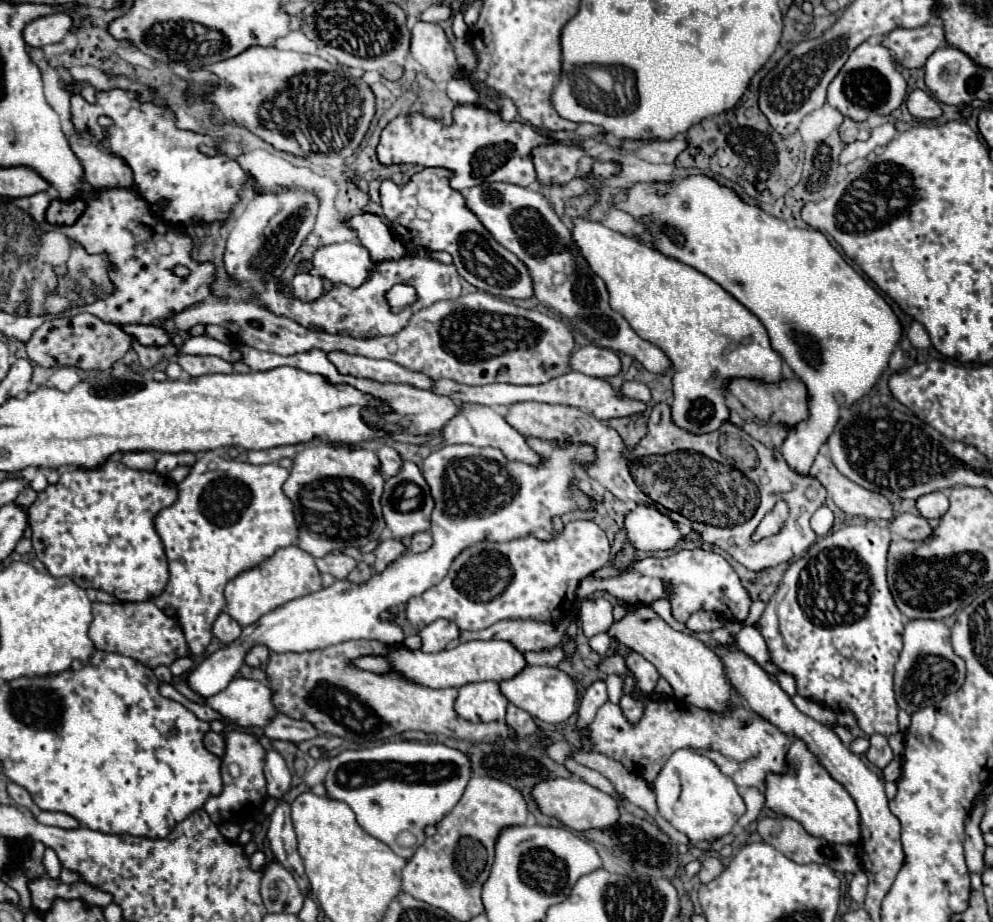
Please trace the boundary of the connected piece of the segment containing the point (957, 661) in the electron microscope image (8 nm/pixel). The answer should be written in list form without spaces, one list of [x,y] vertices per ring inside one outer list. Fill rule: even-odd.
[[[910,620],[904,628],[904,650],[894,670],[894,692],[898,706],[914,714],[936,700],[942,700],[950,690],[956,692],[964,684],[964,660],[954,656],[950,630],[942,620]]]

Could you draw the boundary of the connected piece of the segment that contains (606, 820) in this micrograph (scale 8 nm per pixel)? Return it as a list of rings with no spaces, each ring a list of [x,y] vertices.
[[[578,778],[542,780],[532,788],[532,798],[536,800],[542,814],[558,818],[564,826],[576,832],[584,832],[590,828],[612,828],[618,822],[618,802]]]

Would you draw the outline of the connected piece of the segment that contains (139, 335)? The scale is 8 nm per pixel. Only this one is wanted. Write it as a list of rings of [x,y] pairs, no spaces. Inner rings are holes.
[[[124,324],[120,326],[126,334],[130,334],[142,346],[166,346],[170,342],[168,332],[160,326],[146,326],[146,324]]]

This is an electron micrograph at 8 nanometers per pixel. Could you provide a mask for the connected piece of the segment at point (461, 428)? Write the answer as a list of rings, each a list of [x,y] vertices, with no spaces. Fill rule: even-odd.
[[[462,404],[458,408],[456,416],[452,420],[448,420],[438,432],[444,440],[444,444],[492,446],[492,448],[500,448],[508,460],[518,460],[518,462],[526,462],[526,464],[540,462],[540,456],[536,452],[530,452],[530,446],[526,444],[524,436],[518,430],[510,428],[510,424],[506,424],[506,420],[502,420],[502,416],[496,410],[486,408],[482,404]]]

